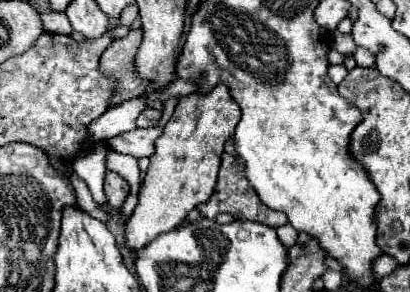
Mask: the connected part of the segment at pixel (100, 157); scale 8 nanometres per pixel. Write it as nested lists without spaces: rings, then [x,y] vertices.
[[[100,141],[90,155],[78,157],[78,159],[72,161],[74,175],[80,177],[88,185],[88,189],[90,189],[90,193],[92,193],[92,197],[98,205],[106,203],[102,185],[104,185],[104,177],[106,177],[106,171],[108,171],[108,167],[106,167],[108,153],[110,153],[108,145],[104,141]]]

